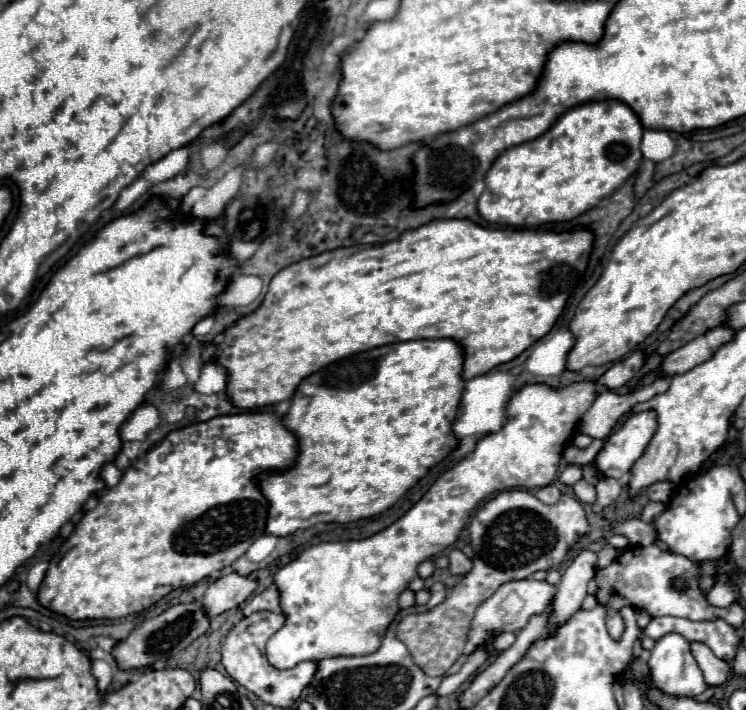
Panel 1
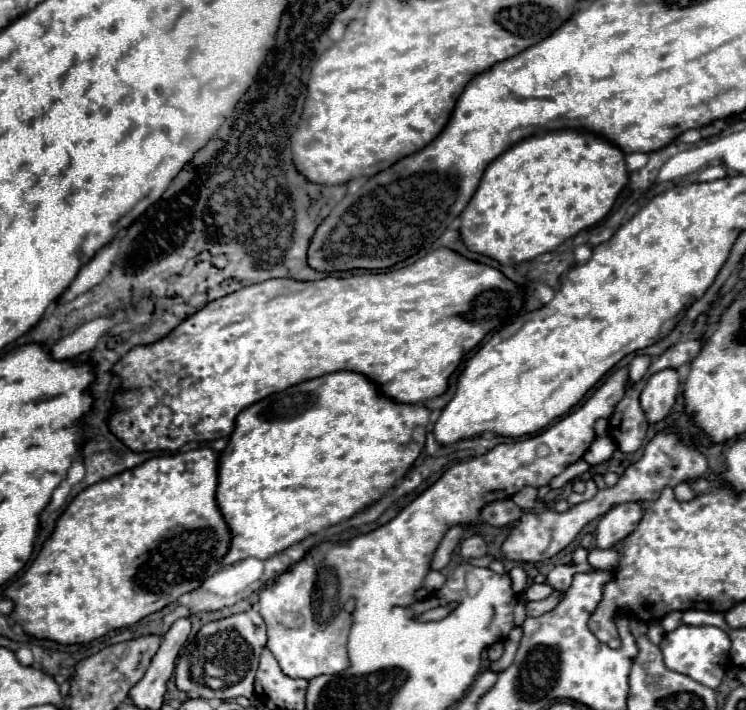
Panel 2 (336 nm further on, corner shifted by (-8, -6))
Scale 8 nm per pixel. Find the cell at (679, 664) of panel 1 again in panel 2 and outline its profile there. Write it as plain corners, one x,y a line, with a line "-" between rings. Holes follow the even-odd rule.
680,624
676,630
672,630
664,636
664,640
660,642
660,650
664,654
664,664
668,666
668,670
686,674
692,680
696,680
708,688
718,688
720,680
724,678
724,664
726,664
726,656
730,652
730,638
724,630
720,630
716,626

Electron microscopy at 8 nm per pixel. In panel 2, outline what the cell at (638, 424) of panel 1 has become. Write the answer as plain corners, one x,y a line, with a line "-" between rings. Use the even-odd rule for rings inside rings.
666,368
650,376
640,396
642,410
646,412
650,422
660,422
666,418
666,414
676,402
678,390
680,390
680,378
674,368

